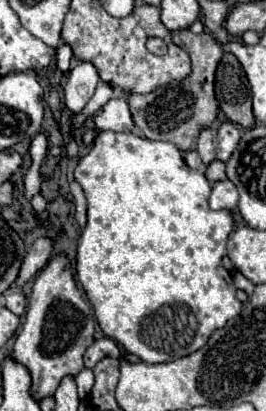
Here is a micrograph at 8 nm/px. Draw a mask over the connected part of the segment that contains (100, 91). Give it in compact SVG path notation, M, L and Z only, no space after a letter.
M100 81L100 85L96 87L96 93L94 93L94 97L90 99L90 103L84 107L84 111L82 113L78 113L76 117L74 117L74 123L76 125L82 125L88 117L92 117L108 99L112 99L116 95L116 89L112 87L112 85L108 85L108 83L104 83L104 81Z

